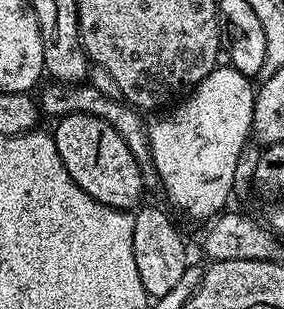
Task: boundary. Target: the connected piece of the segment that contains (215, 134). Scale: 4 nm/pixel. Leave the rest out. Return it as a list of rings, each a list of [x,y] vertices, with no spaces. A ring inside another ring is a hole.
[[[215,66],[179,108],[147,123],[146,133],[160,182],[166,186],[169,198],[188,216],[206,220],[229,205],[226,203],[230,191],[236,188],[236,162],[254,127],[256,88],[250,84],[251,77],[240,74],[240,70]]]

